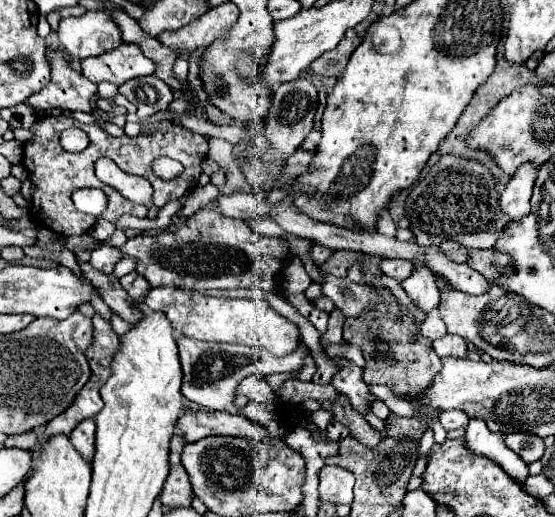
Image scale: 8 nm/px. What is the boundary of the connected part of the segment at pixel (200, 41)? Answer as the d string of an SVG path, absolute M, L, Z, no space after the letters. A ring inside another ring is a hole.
M227 2L209 10L189 26L174 31L164 31L157 39L165 46L191 52L197 46L207 46L207 42L225 38L225 34L237 22L237 16L239 16L239 8L233 2Z

